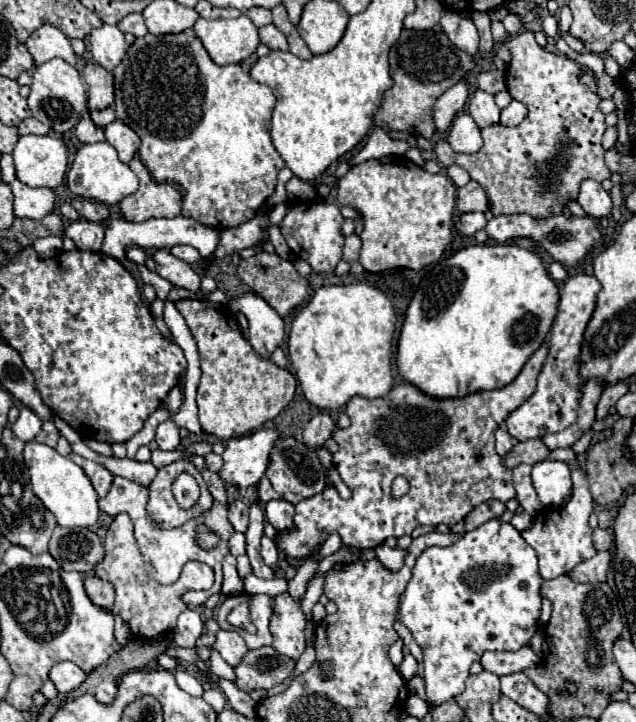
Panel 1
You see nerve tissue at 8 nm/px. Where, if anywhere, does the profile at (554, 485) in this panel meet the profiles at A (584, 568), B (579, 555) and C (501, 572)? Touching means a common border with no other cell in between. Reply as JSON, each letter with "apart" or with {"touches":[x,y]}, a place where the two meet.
{"A":"apart","B":{"touches":[570,494]},"C":"apart"}

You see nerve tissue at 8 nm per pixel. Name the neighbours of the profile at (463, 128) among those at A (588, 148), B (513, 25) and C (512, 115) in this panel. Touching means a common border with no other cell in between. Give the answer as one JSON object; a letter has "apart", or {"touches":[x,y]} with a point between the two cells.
{"A":{"touches":[467,153]},"B":"apart","C":"apart"}

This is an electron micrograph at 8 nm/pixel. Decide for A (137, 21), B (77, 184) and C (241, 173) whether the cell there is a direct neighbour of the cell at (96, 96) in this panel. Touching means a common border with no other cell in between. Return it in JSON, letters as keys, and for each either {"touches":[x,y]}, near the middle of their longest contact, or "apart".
{"A":"apart","B":"apart","C":{"touches":[114,87]}}

